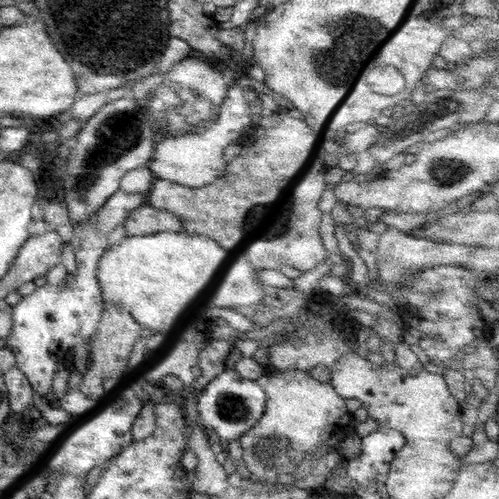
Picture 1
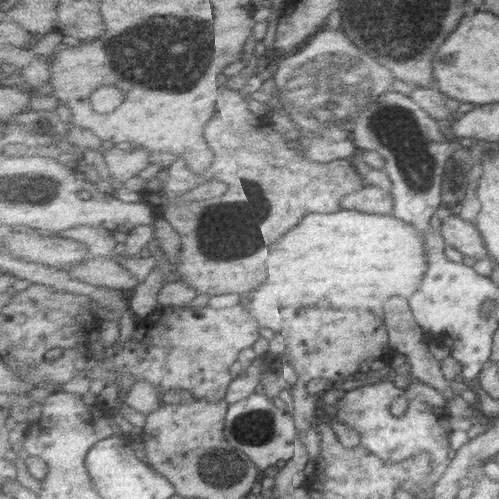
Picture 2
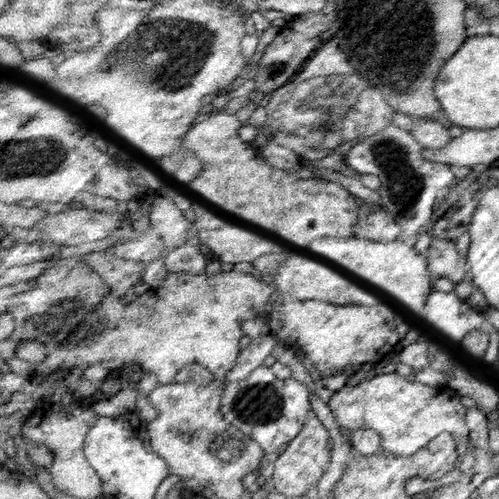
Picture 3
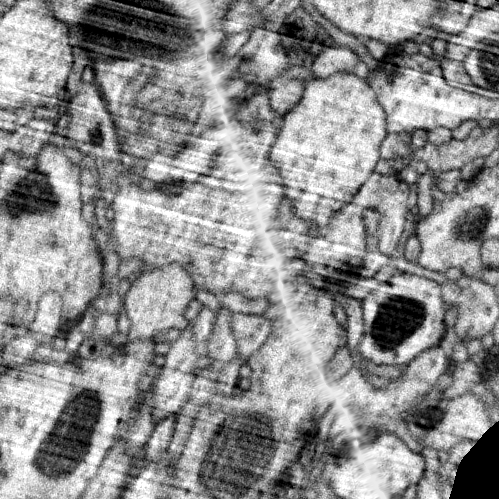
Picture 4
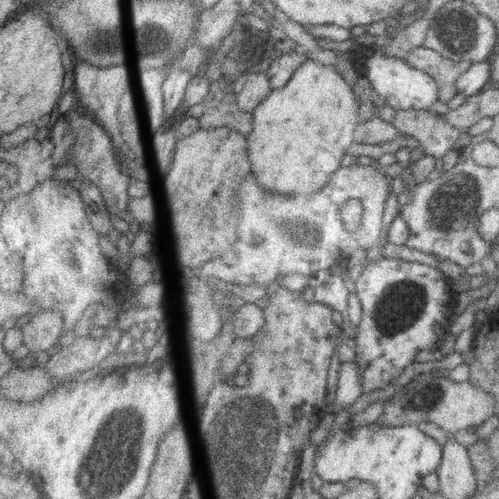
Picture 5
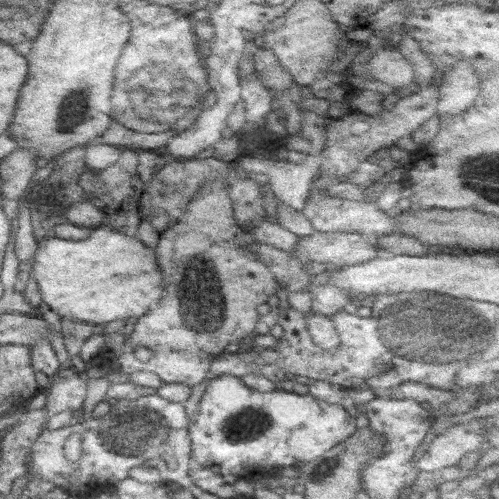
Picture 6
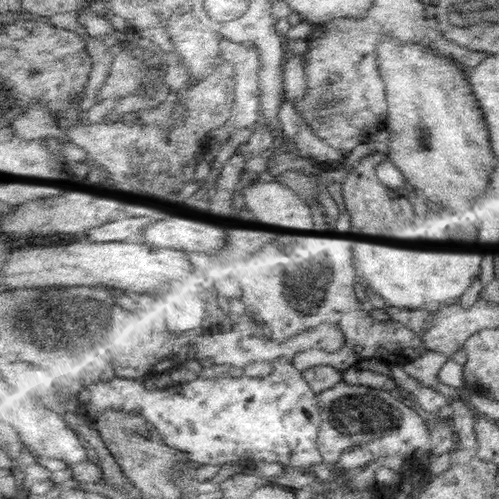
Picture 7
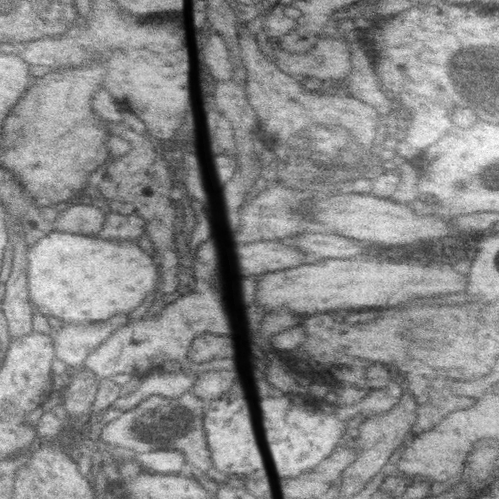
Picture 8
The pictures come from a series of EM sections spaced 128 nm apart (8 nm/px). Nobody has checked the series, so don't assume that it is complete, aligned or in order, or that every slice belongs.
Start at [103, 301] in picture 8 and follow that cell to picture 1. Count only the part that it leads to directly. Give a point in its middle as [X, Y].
[190, 287]

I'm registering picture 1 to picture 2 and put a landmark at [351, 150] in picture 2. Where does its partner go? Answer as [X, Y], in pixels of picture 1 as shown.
[153, 168]

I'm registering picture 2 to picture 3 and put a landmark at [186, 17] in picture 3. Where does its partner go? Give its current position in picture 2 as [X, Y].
[196, 13]

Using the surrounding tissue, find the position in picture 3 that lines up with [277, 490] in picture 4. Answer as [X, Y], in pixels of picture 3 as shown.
[62, 376]

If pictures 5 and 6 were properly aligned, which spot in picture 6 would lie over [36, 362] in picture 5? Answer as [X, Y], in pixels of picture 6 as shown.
[439, 69]

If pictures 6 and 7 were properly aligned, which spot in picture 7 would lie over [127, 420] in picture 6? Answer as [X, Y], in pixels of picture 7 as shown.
[378, 406]

